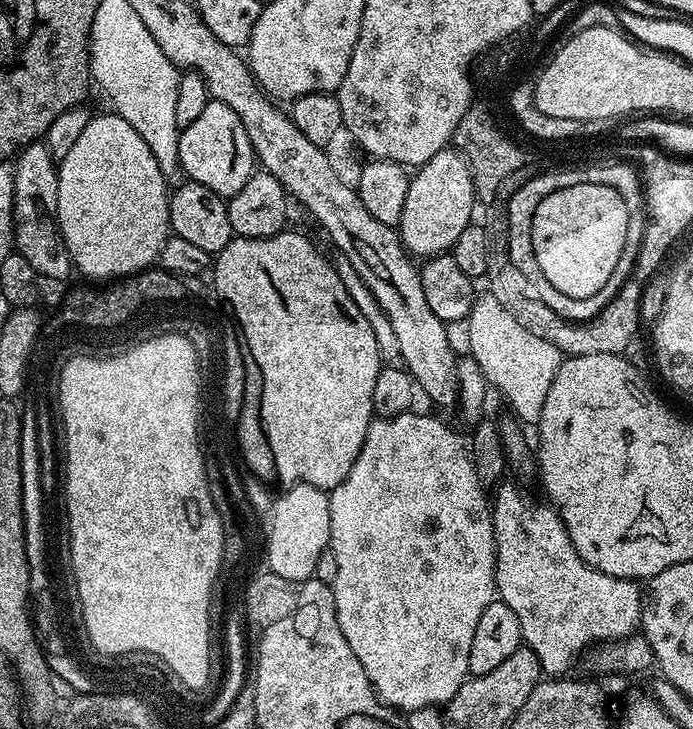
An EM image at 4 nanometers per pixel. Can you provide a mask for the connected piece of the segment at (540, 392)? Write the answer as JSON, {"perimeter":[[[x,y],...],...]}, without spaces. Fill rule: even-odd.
{"perimeter":[[[490,294],[477,295],[466,327],[468,344],[472,347],[471,359],[480,367],[485,381],[504,395],[505,402],[512,407],[511,415],[517,421],[535,425],[542,414],[546,394],[550,394],[550,382],[554,382],[562,363],[558,346],[550,346],[550,342],[534,338],[526,326],[518,326],[518,322],[514,322],[514,314],[510,314],[510,310]]]}

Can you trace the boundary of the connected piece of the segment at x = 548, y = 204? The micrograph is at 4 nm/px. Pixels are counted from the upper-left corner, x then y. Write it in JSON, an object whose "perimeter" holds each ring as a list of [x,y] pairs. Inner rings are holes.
{"perimeter":[[[575,184],[554,190],[532,209],[530,239],[546,282],[570,298],[588,298],[606,286],[628,241],[626,202],[608,184]]]}

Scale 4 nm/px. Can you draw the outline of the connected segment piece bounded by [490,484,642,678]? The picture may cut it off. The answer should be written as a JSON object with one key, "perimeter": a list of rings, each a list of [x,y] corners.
{"perimeter":[[[512,484],[502,485],[501,488],[497,490],[496,496],[494,492],[494,495],[491,497],[492,529],[494,530],[494,542],[496,543],[496,591],[499,599],[503,600],[506,606],[510,606],[510,610],[514,610],[515,616],[518,617],[521,641],[523,641],[527,648],[534,650],[534,654],[540,663],[541,673],[548,678],[560,678],[565,674],[571,673],[568,671],[571,670],[572,663],[574,663],[580,655],[583,657],[586,650],[605,642],[625,640],[641,627],[642,588],[635,580],[614,578],[610,574],[602,574],[598,570],[591,568],[578,554],[578,550],[574,550],[574,542],[570,542],[570,534],[562,522],[560,513],[547,503],[544,504],[531,504]]]}

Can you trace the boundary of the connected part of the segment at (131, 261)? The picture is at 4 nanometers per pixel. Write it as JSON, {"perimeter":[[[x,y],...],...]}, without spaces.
{"perimeter":[[[115,114],[109,116],[93,115],[86,122],[86,130],[78,134],[74,146],[70,146],[70,154],[66,158],[58,161],[58,210],[56,211],[56,222],[60,225],[60,239],[64,241],[64,246],[68,250],[68,255],[72,257],[75,271],[81,272],[84,276],[89,276],[92,280],[104,280],[100,282],[112,282],[117,278],[134,276],[138,272],[143,272],[145,268],[151,268],[157,263],[160,252],[164,248],[164,243],[170,236],[170,225],[168,222],[168,202],[170,199],[170,188],[167,188],[166,177],[158,166],[158,158],[150,154],[150,146],[142,142],[142,134],[126,122],[126,118]]]}

